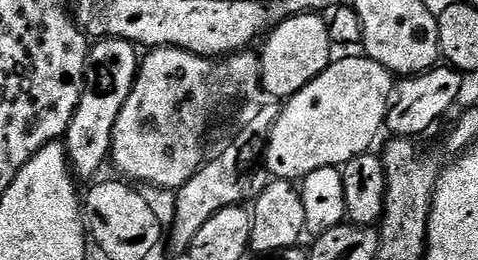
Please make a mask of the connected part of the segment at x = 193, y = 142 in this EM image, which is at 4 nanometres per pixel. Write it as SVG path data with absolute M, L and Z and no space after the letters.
M154 49L146 52L137 70L137 82L133 85L131 95L127 95L127 103L123 103L123 111L119 111L119 119L115 123L112 164L117 164L126 173L126 178L134 177L129 178L134 182L180 191L188 181L190 184L196 178L197 170L206 160L205 132L213 116L224 105L243 96L248 89L256 90L258 85L259 57L253 51L223 57L200 57L198 53L188 53L186 49Z

